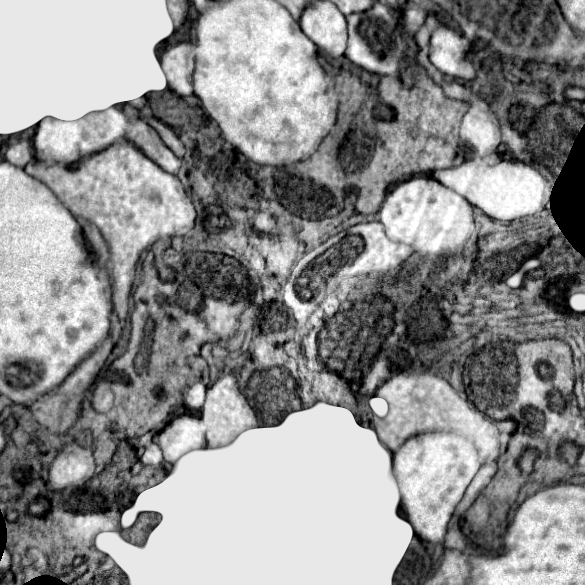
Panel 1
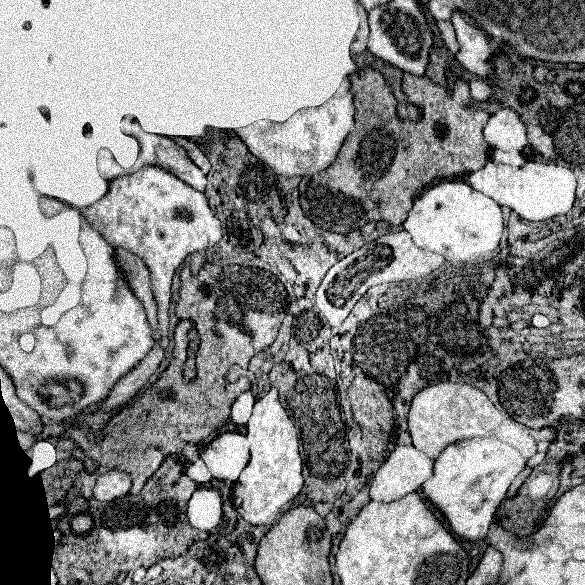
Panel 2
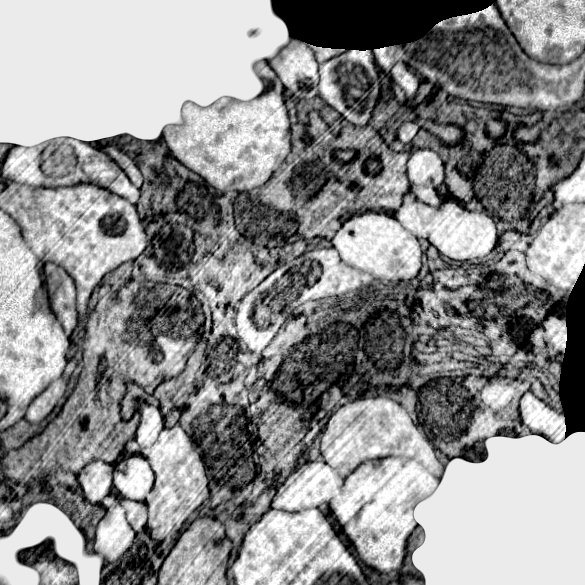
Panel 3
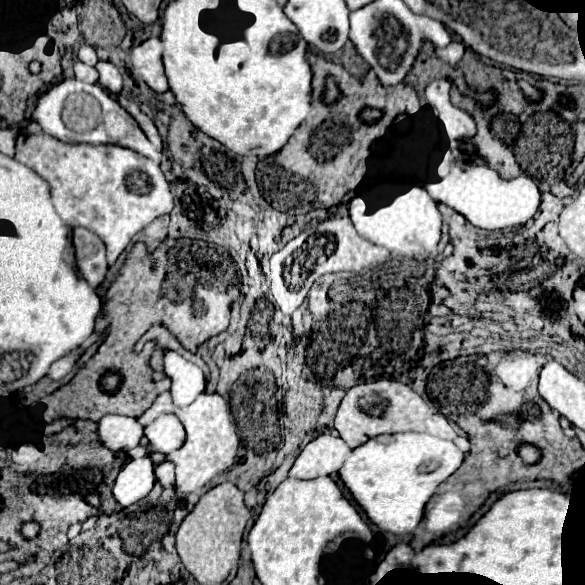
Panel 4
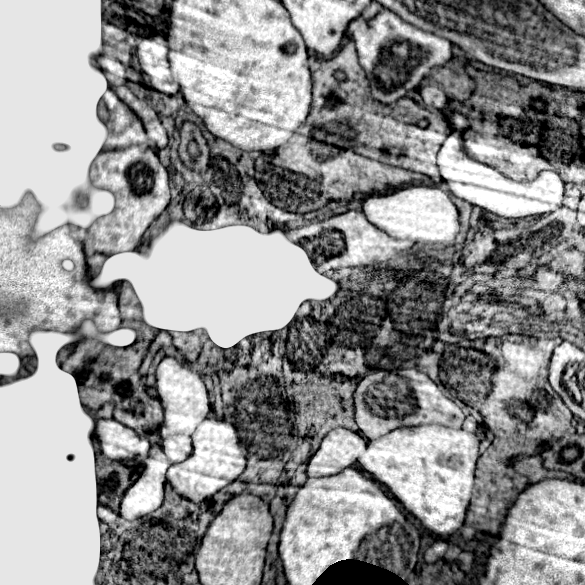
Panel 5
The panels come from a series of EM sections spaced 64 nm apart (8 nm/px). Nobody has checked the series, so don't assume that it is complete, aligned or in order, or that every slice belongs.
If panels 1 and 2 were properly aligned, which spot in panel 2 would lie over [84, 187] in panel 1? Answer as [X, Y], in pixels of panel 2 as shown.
[116, 210]

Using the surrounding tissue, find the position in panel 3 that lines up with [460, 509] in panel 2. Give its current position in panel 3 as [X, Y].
[369, 536]

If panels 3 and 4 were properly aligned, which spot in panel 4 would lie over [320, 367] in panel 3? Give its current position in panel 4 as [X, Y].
[340, 349]

